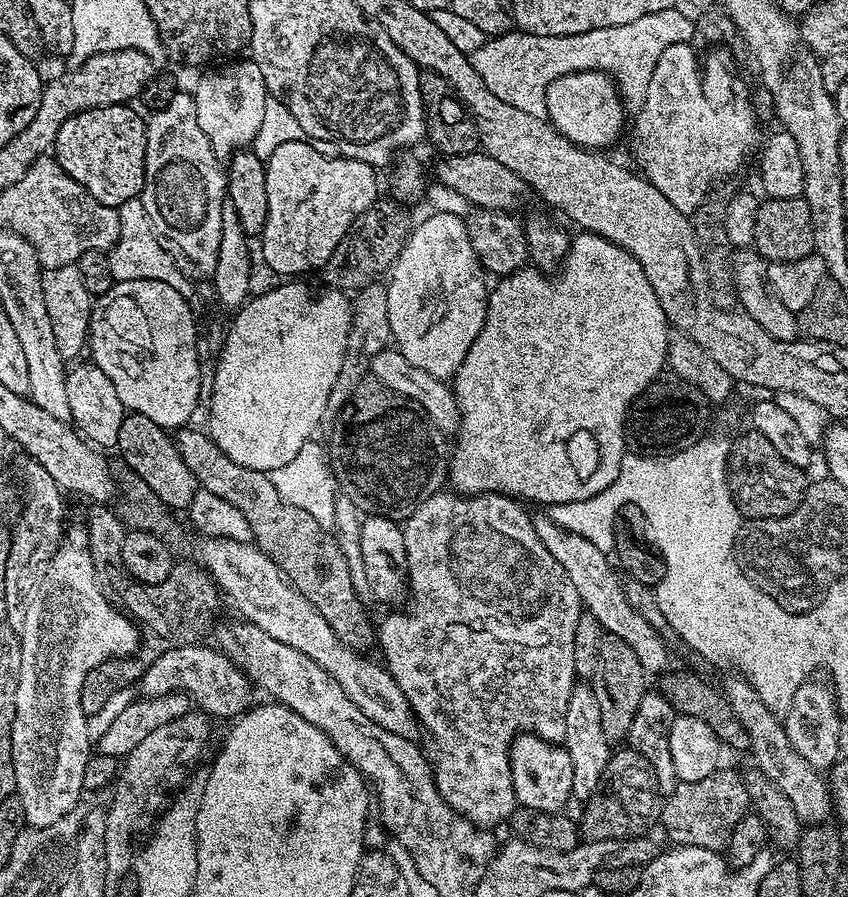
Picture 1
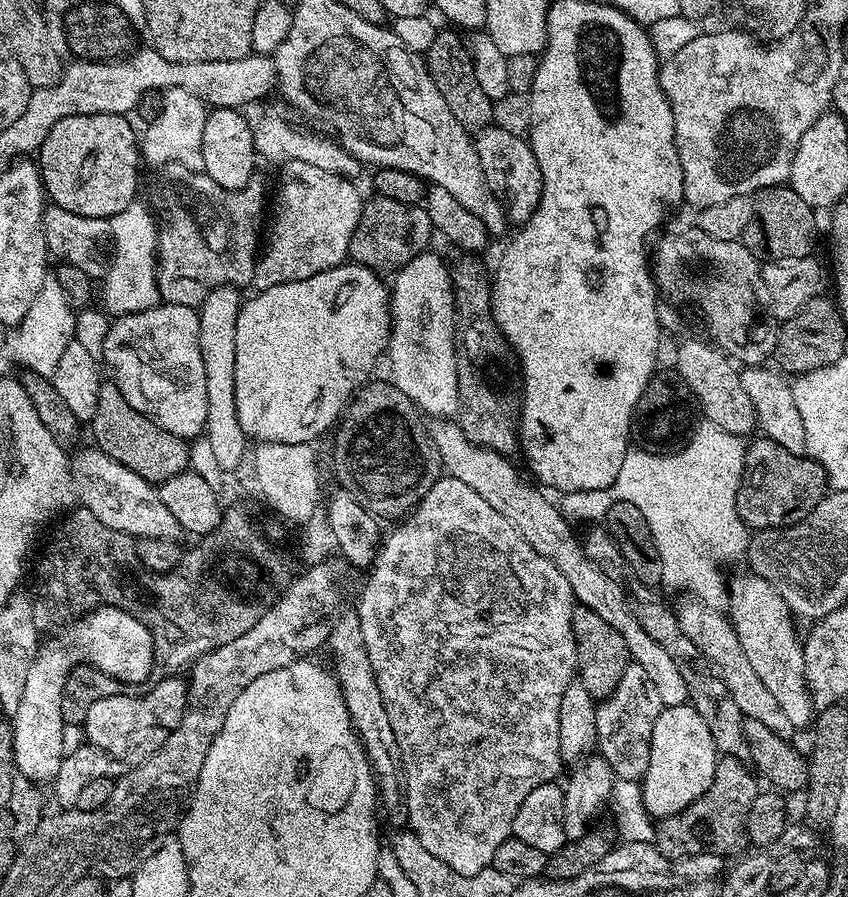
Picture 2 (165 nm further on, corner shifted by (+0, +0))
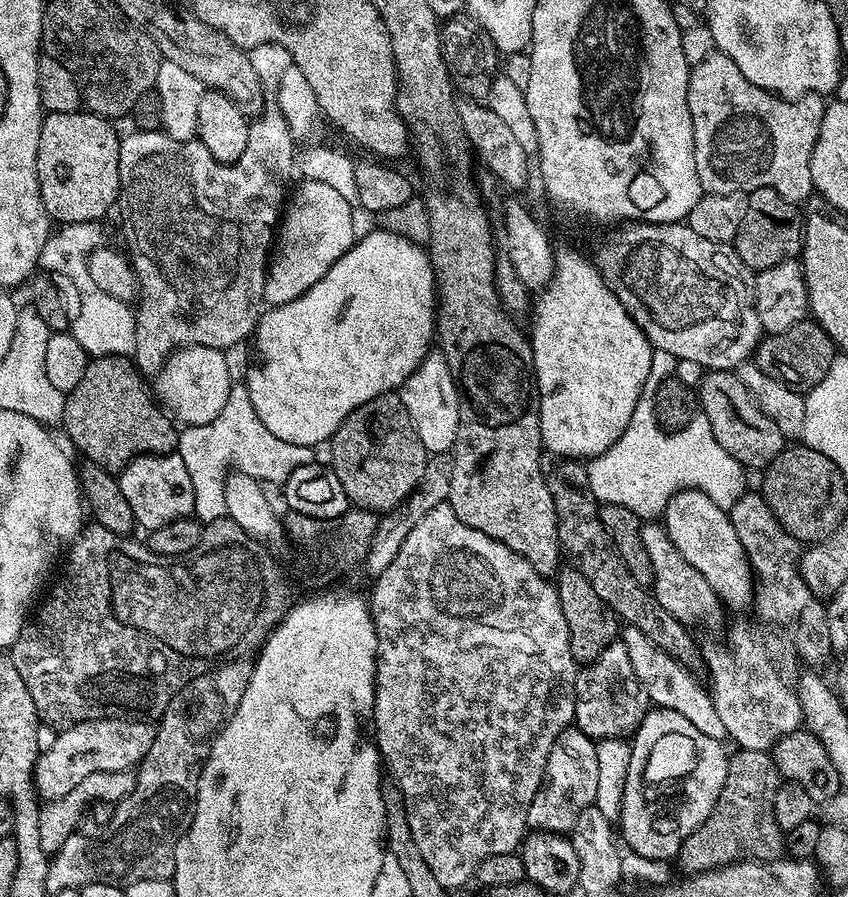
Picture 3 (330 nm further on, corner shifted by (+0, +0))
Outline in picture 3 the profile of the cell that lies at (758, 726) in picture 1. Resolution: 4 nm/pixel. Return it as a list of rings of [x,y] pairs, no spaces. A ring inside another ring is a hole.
[[[641,523],[640,537],[646,554],[650,554],[652,567],[650,591],[658,603],[666,610],[670,610],[670,614],[674,614],[674,618],[681,620],[685,626],[705,624],[708,628],[718,627],[724,620],[725,605],[710,586],[710,582],[706,582],[706,578],[702,578],[702,574],[698,574],[698,570],[694,570],[694,566],[690,566],[690,562],[686,562],[682,554],[678,554],[678,546],[670,542],[668,531],[664,529],[663,523]]]

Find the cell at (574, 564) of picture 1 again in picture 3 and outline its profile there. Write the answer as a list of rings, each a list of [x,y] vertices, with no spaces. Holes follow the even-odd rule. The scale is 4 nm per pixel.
[[[631,626],[625,627],[622,639],[630,654],[630,662],[634,665],[634,674],[638,674],[640,685],[644,687],[644,693],[648,695],[649,701],[655,707],[674,710],[682,714],[682,718],[688,719],[697,730],[702,730],[706,738],[723,741],[727,737],[726,726],[722,726],[722,718],[718,718],[718,710],[714,710],[711,691],[703,683],[700,685],[688,673],[691,671],[685,665],[678,663],[675,658],[666,654],[658,646],[654,646],[654,642],[650,642],[650,638],[642,634],[642,630]]]

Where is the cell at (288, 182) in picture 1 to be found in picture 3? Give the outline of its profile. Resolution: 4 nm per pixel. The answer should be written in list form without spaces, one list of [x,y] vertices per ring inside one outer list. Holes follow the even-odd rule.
[[[313,180],[300,182],[296,193],[293,196],[291,193],[268,261],[268,277],[264,279],[265,305],[275,306],[302,298],[302,294],[306,294],[306,290],[310,290],[310,286],[314,286],[314,282],[318,282],[318,278],[356,243],[356,220],[344,196],[347,195],[341,189]]]

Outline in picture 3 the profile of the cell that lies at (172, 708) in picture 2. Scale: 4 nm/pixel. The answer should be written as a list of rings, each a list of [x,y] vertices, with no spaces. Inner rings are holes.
[[[104,718],[86,720],[63,729],[57,735],[54,746],[41,751],[37,759],[34,773],[34,787],[37,793],[45,801],[57,800],[62,798],[62,794],[70,794],[70,790],[74,790],[74,786],[78,786],[78,782],[82,782],[82,778],[87,778],[89,774],[135,769],[156,741],[156,729],[155,723],[147,724],[144,720],[104,720]]]

